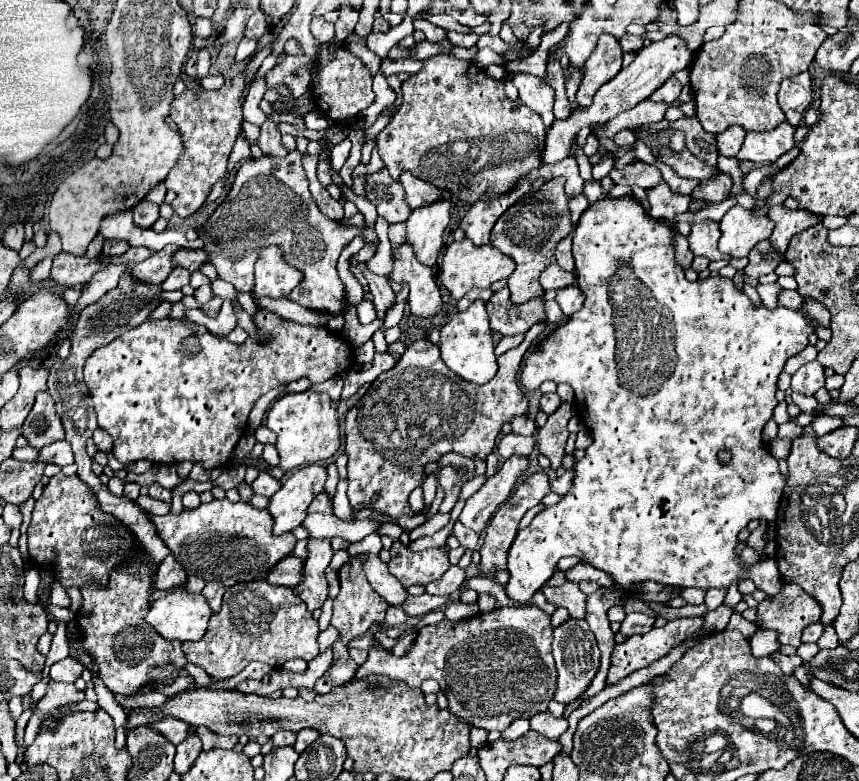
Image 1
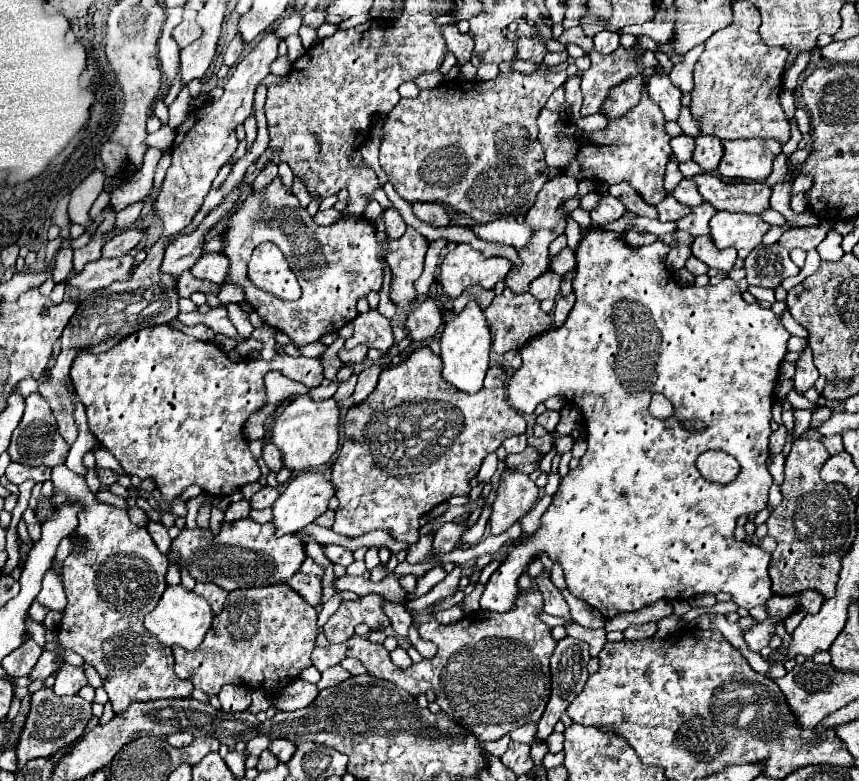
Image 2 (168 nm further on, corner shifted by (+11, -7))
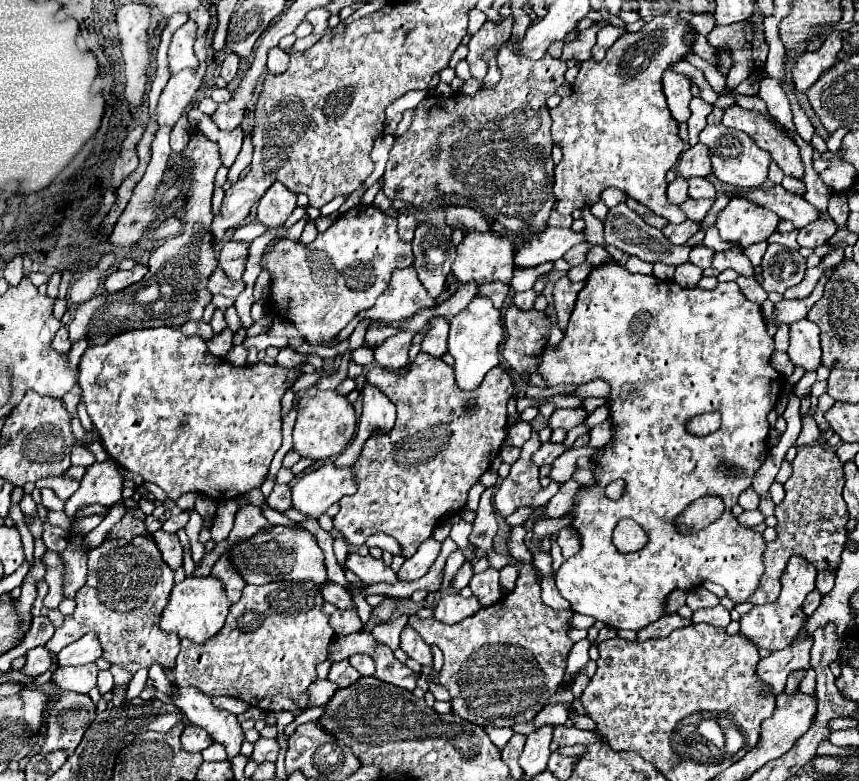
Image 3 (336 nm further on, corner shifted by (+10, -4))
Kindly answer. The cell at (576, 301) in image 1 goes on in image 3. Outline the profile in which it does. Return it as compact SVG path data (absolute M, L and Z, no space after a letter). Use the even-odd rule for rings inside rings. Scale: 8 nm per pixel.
M561 276L553 288L553 304L557 308L557 324L561 330L567 328L567 320L573 312L577 294L581 292L581 288L585 286L585 282L571 282L567 276Z

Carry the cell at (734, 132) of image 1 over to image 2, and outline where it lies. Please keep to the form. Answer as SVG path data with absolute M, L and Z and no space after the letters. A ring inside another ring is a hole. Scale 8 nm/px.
M696 137L696 149L692 159L704 169L704 173L714 173L722 159L722 139L718 137Z

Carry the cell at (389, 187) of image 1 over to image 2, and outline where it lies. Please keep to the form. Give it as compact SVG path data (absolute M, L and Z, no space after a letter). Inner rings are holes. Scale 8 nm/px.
M388 207L388 209L382 211L382 221L386 225L386 233L388 233L390 239L400 237L404 233L404 229L406 229L406 223L404 223L402 215L394 207Z

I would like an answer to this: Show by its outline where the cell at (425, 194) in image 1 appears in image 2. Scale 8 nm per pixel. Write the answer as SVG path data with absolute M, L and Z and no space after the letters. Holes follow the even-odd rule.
M412 203L414 215L430 225L448 225L450 217L440 203Z

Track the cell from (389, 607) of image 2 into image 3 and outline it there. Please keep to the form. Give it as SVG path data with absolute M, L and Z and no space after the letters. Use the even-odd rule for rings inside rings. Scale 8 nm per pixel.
M405 626L403 634L401 634L401 650L409 658L417 660L421 666L427 666L427 668L433 666L433 654L431 654L429 644L425 644L423 638L411 626Z

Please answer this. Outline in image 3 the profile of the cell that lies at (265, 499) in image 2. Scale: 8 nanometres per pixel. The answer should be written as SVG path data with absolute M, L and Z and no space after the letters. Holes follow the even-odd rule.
M275 484L271 496L267 498L269 508L277 512L285 512L291 508L291 486L289 484Z

